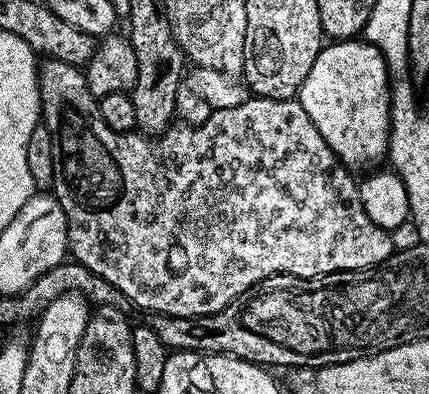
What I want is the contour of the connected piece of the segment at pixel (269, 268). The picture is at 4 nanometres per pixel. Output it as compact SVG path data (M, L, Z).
M42 60L37 75L37 86L41 92L41 121L51 135L51 151L55 155L55 175L52 196L57 198L63 215L67 215L69 253L78 265L87 267L107 283L111 283L124 295L126 302L149 309L150 314L166 313L176 317L202 317L215 311L223 311L235 298L243 295L252 285L277 273L290 273L296 277L322 277L328 273L346 273L352 269L370 269L383 263L395 252L390 230L371 223L367 211L363 211L361 191L354 174L338 161L327 147L327 139L319 135L319 127L311 123L311 115L303 111L300 100L271 99L250 96L241 105L215 109L202 125L174 124L156 137L140 131L120 133L111 131L99 115L98 98L91 95L85 82L85 74L78 66L62 61Z

